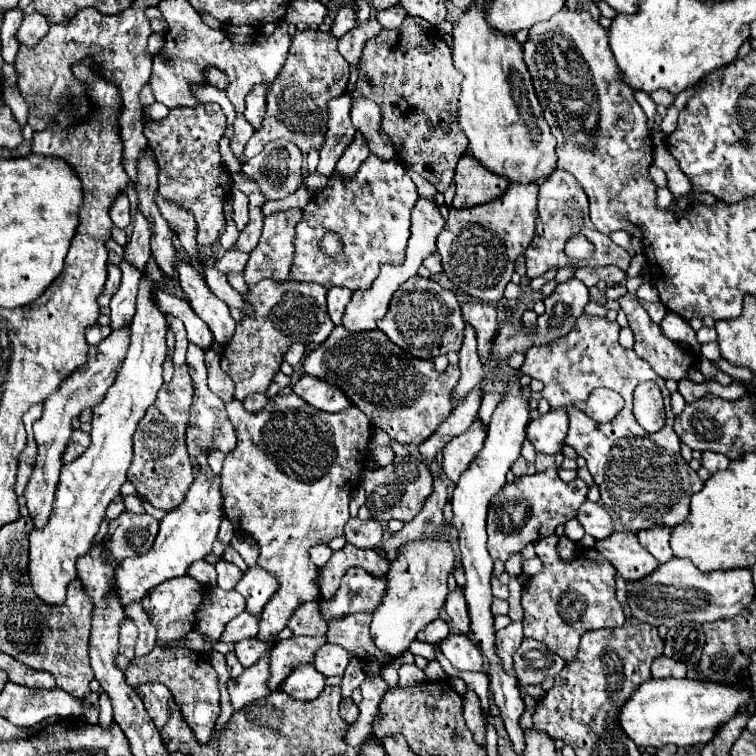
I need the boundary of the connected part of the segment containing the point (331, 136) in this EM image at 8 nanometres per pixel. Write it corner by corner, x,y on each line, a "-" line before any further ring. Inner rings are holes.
340,95
328,103
328,133
326,143
320,149
320,163
318,163
318,173
326,177
334,173
340,155
356,135
356,129
352,127
350,121
350,109
352,109
350,95

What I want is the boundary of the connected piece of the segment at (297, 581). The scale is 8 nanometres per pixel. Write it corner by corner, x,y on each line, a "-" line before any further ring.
294,393
282,397
276,395
266,403
264,409
248,413
238,399
226,405
228,419
236,427
238,443
224,459
222,469
222,493
224,493
224,513
234,529
244,529
260,545
260,567
272,571
280,579
280,591
272,595
268,607
262,611
258,639
268,645
274,643
274,635
280,633
292,611
306,603
318,599
316,575
318,567
310,561
310,547
320,543
330,543
334,537
344,535
344,525
348,521
350,493
356,485
356,477
362,477
362,471
368,463
368,447
372,439
372,425
368,417
358,407
348,407
338,413
326,413
310,407

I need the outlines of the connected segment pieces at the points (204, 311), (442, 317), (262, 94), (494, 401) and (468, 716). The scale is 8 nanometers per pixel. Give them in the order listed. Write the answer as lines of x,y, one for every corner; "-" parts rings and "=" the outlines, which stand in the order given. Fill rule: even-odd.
180,263
178,279
180,279
184,293
188,295
190,307
196,311
200,319
204,319
204,323
208,323
214,335
214,341
220,345
230,343
234,329
236,329
236,321
232,319
228,305
220,303
220,299
216,299
216,295
208,291
208,285
204,283
202,275
192,265
=
414,275
398,287
388,307
388,313
384,315
384,319
380,319
378,327
388,335
392,343
402,347
410,355
418,359
434,359
452,351
460,351
466,323
460,315
460,305
452,291
444,289
434,279
=
256,85
246,95
246,111
244,111
244,117
254,125
254,129
260,129
260,123
264,119
266,93
268,93
268,85
=
486,393
486,395
482,397
482,405
480,405
478,417
480,417
484,423
490,421
490,417
492,417
494,409
498,407
500,399
504,399
504,393
=
468,691
464,695
464,721
468,725
468,729
472,731
474,739
484,745
484,737
486,737
486,721
482,717
482,709
480,709
480,701
478,695
474,691

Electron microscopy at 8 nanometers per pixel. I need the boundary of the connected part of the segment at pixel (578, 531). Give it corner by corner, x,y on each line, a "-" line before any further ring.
572,519
572,521
568,521
568,523
564,525
564,533
566,533
568,539
572,539
572,541
580,541
580,539
584,537
584,527
580,525
578,519

